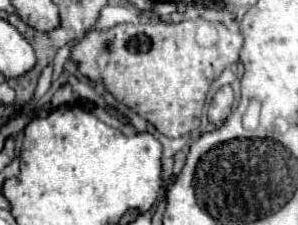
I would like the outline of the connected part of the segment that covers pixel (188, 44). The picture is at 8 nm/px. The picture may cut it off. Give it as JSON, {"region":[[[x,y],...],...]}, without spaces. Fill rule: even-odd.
{"region":[[[198,19],[186,23],[146,23],[132,25],[122,23],[108,31],[88,31],[86,37],[72,47],[72,61],[78,65],[80,75],[90,81],[100,81],[110,95],[114,95],[120,103],[128,105],[140,117],[150,121],[162,135],[166,137],[182,137],[194,131],[200,125],[202,107],[206,101],[206,93],[214,79],[220,73],[238,61],[242,49],[242,35],[232,31],[218,31],[216,25]]]}

